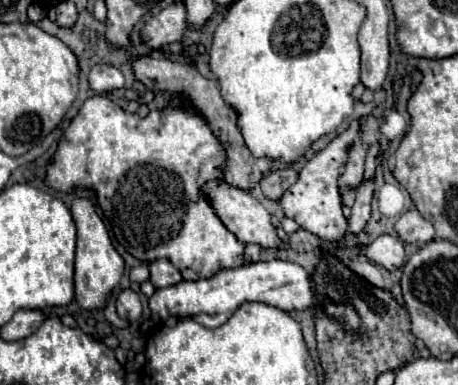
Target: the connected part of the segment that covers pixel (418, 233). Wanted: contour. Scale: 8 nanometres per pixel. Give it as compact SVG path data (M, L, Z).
M416 207L402 213L396 223L396 231L406 243L428 243L436 237L434 227L428 219L424 219Z

